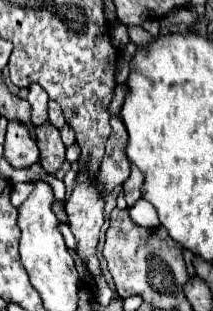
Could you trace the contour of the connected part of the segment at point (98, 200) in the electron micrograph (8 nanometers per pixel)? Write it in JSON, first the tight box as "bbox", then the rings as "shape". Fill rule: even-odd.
{"bbox":[66,175,104,277],"shape":[[[78,175],[74,193],[70,201],[66,201],[66,213],[68,225],[76,237],[76,255],[82,259],[92,277],[102,275],[96,245],[104,223],[104,199],[98,195],[98,185],[88,181],[86,175]]]}

